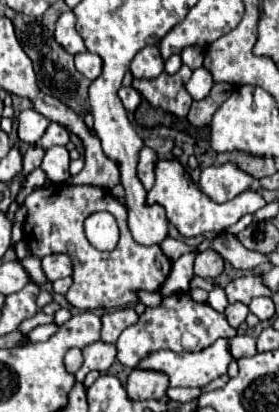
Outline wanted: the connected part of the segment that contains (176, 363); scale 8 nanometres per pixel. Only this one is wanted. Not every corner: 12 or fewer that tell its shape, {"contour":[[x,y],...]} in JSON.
{"contour":[[226,339],[198,353],[160,349],[134,369],[170,387],[206,387],[232,361]]}

